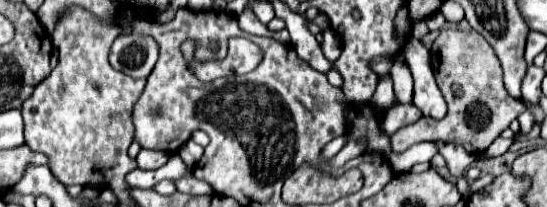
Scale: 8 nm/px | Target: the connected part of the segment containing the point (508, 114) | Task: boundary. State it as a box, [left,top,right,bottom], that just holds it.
[390,28,526,154]

